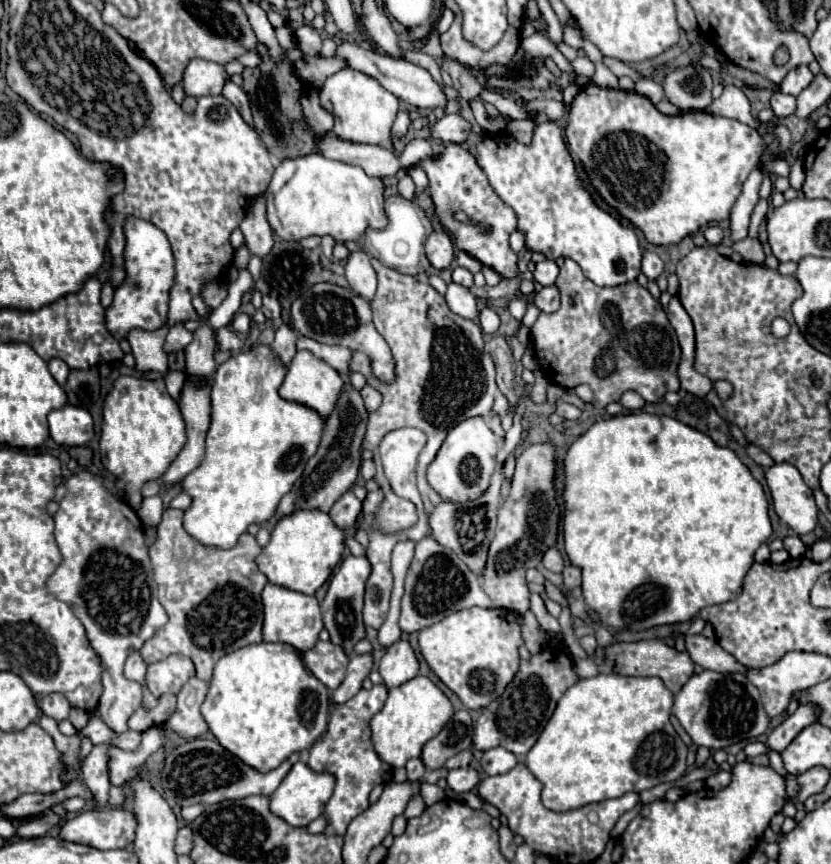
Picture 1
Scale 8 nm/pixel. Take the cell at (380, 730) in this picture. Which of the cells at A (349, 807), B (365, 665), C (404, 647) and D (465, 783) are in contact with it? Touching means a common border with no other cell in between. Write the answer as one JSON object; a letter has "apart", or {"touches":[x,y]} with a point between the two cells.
{"A":{"touches":[371,734]},"B":"apart","C":{"touches":[404,682]},"D":"apart"}

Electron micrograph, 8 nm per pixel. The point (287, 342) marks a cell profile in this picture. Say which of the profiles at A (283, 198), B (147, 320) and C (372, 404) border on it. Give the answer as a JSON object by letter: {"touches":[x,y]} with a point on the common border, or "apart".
{"A":"apart","B":"apart","C":"apart"}

